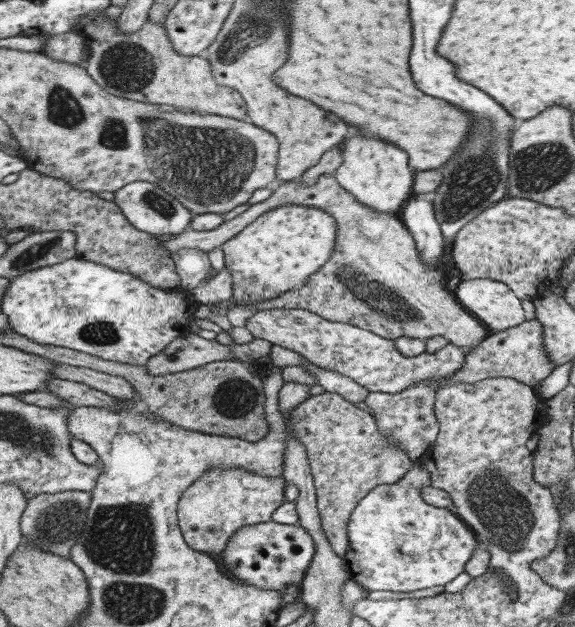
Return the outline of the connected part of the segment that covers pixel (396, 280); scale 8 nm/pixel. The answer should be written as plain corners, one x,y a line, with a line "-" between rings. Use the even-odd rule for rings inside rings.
321,174
320,176
317,176
317,179
311,185
305,185
305,184
302,184
302,183
295,183
294,181
293,182
291,182
291,181
281,181
281,182
277,183
276,185
274,185
272,187
272,191
270,193
270,196
268,198
266,198
266,200
263,200
262,202
257,202
256,204
251,204
244,212
241,212
240,214
238,214
238,216
235,216
235,218
232,218
232,220
226,220
226,221
222,222
222,224
220,226
218,226
218,228
210,229
209,231
195,231
195,230
192,230
192,229
184,230
181,233
176,234
176,236
173,239
168,239
168,241
162,241
161,244
159,244
159,245
163,248
163,251
167,252
168,256
171,256
171,254
175,250
178,250
179,248
188,248
188,247
193,248
193,249
198,249
198,250
201,250
202,252
207,253
209,250
212,250
212,248
220,247
223,242
226,242
229,238
232,238
234,235
237,235
242,229
244,229
245,227
248,227
248,225
250,225
254,220
258,219
258,216
260,216
261,214
264,214
265,212
268,212
269,210
272,210
273,208
278,208
279,206
284,206
285,204
295,204
296,206
312,206
314,208
319,208
320,210
323,210
324,212
326,212
326,214
330,214
330,217
332,217
332,219
334,219
334,223
336,223
334,246
332,247
332,252
330,253
330,258
326,259
326,262
322,265
322,268
319,268
316,272
313,272
307,278
307,282
304,284
304,287
302,289
297,289
297,290
292,289
291,291
286,291
286,292
281,293
276,298
271,298
270,300
265,300
265,301
262,301
262,302
256,302
255,304
252,304
252,305
247,305
247,303
244,303
245,308
250,309
250,307
252,307
252,309
254,309
254,312
259,312
259,311
263,311
263,310
270,310
272,308
276,308
276,309
278,309
278,308
286,308
286,309
288,309
288,308
299,308
300,310
307,310
308,312
311,312
312,314
315,314
316,316
319,316
320,318
323,318
324,320
327,320
328,322
344,323
344,324
355,326
356,328
359,328
359,329
366,329
368,332
373,332
376,336
381,336
382,338
386,338
388,340
393,340
393,341
397,338
400,338
401,336
414,337
414,338
418,338
418,339
422,339
422,340
425,340
427,338
432,338
433,336
441,336
441,337
444,337
450,344
457,346
460,350
462,350
462,352
464,352
464,354
466,354
470,349
473,349
483,338
486,338
488,336
488,334
490,334
489,330
484,325
482,325
480,321
478,321
472,315
470,315
459,304
459,302
455,299
455,296
453,295
452,291
450,291
446,288
446,285
445,285
446,283
444,282
445,274
443,273
442,269
440,269
440,267
437,268
437,265
440,265
440,263
435,264
435,266
427,266
427,264
423,264
423,262
421,262
421,260
419,259
418,253
416,252
414,239
410,236
410,233
408,232
408,230
406,230
406,227
404,227
403,224
400,222
397,215
391,214
391,213
386,213
386,212
376,212
375,210
371,210
371,208
368,208
367,206
360,204
351,194
348,194
348,192
346,192
341,186
339,186
339,184
336,182
336,179
332,175

